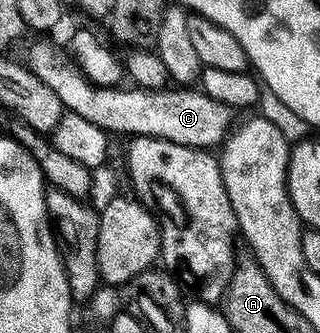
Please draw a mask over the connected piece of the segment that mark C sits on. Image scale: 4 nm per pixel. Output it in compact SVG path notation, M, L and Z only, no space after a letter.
M42 46L28 61L33 70L56 96L60 96L63 107L71 114L84 116L92 124L114 134L130 134L129 136L145 136L163 138L172 144L193 146L195 148L221 147L231 133L230 121L236 118L235 111L220 104L220 100L212 100L212 96L202 93L198 88L167 88L164 90L148 90L141 88L111 88L98 86L88 79L80 69L69 62L58 62L54 50L50 46Z

